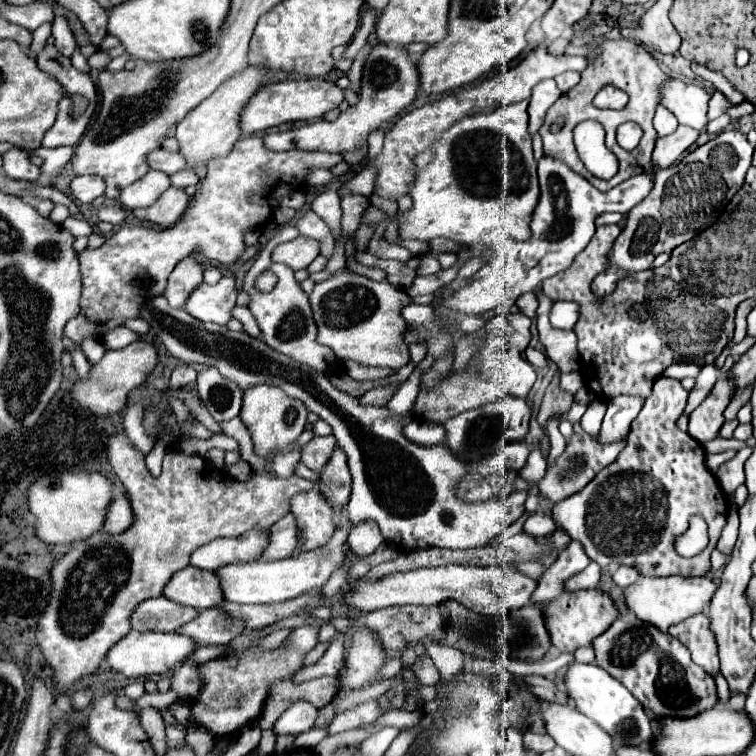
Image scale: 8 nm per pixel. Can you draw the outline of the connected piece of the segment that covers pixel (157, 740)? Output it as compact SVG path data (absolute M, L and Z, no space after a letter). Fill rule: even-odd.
M146 707L138 713L140 723L144 727L144 731L150 737L152 747L156 749L156 753L164 753L166 751L166 735L164 735L164 721L162 715L156 707Z

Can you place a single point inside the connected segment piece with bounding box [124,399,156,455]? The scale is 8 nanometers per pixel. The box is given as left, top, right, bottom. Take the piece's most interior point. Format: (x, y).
(133, 417)

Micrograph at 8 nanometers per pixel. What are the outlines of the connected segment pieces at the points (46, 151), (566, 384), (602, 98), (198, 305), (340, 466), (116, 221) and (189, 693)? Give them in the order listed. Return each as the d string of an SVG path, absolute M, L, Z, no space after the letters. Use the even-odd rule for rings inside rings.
M60 146L56 148L40 147L38 151L34 151L30 155L40 155L44 161L41 167L42 173L53 175L52 177L54 178L62 173L64 165L71 160L74 155L74 149L71 146Z
M564 373L562 375L562 389L568 393L576 393L582 387L582 375L576 373Z
M611 85L604 87L593 99L593 105L601 109L619 110L625 107L629 97L624 91Z
M222 277L216 285L198 285L184 309L199 321L212 321L224 327L232 319L236 295L234 277Z
M336 447L332 459L324 465L320 473L320 493L332 501L332 507L340 511L350 499L350 471L346 465L346 455Z
M102 205L98 209L98 219L108 221L112 225L120 225L124 221L124 209L120 205Z
M184 663L172 677L172 689L180 693L180 699L194 699L200 689L200 675L196 671L196 665Z

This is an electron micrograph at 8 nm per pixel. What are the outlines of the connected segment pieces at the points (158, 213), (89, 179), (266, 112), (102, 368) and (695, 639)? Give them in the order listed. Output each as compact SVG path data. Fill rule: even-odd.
M168 187L154 205L146 209L134 209L132 215L140 221L148 221L160 227L170 227L184 213L186 205L188 205L188 195L184 193L184 189Z
M78 175L72 179L70 183L70 197L78 203L92 203L96 197L100 197L104 193L104 181L100 177L94 175Z
M286 79L278 83L268 83L258 89L250 97L250 101L244 105L240 113L240 131L246 135L276 127L280 123L288 121L300 121L300 119L316 119L322 117L326 111L338 107L344 101L344 93L326 79Z
M134 341L124 349L112 351L106 349L104 357L92 365L90 375L86 379L76 379L72 383L72 389L68 391L70 399L76 401L76 405L80 409L88 409L92 415L96 417L112 417L118 415L128 399L128 393L138 387L154 369L156 365L156 349L154 345L146 343L146 341Z
M706 613L692 615L668 631L672 637L682 641L692 653L692 661L700 665L708 675L716 677L720 673L716 635L710 629L710 617Z

